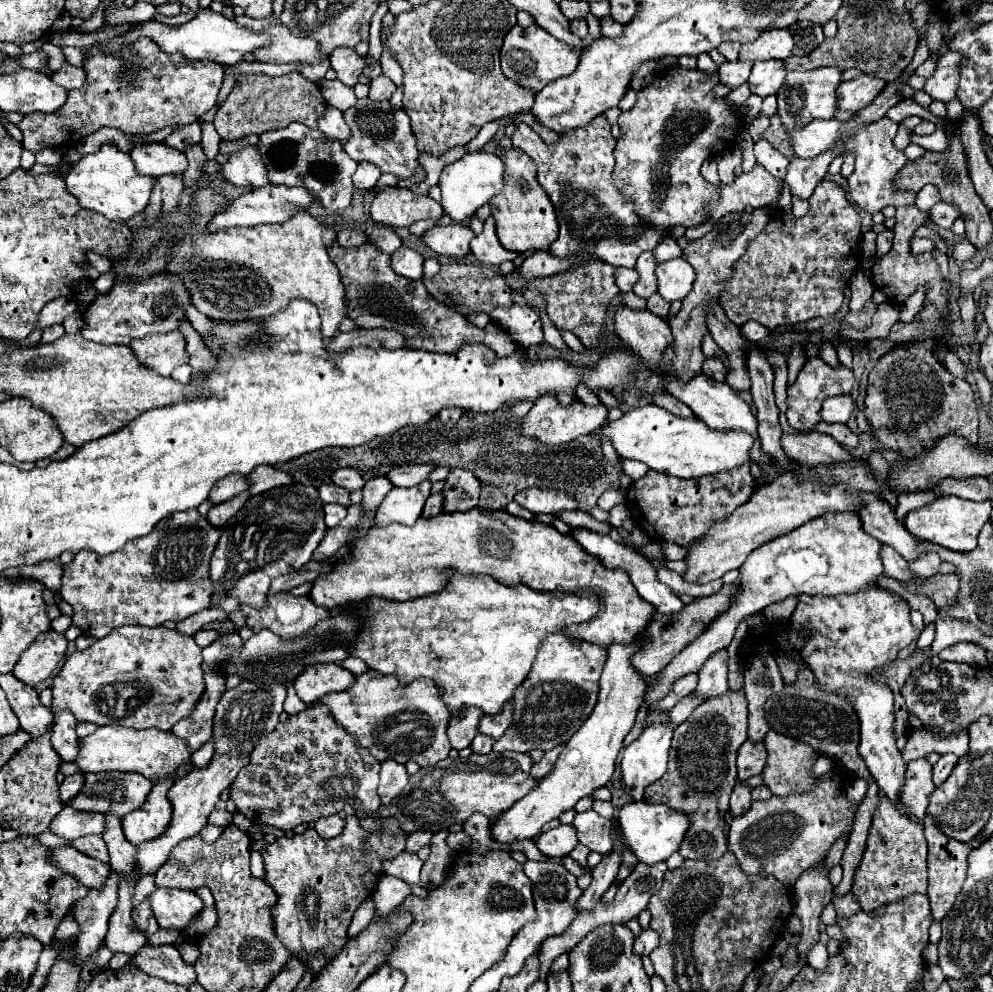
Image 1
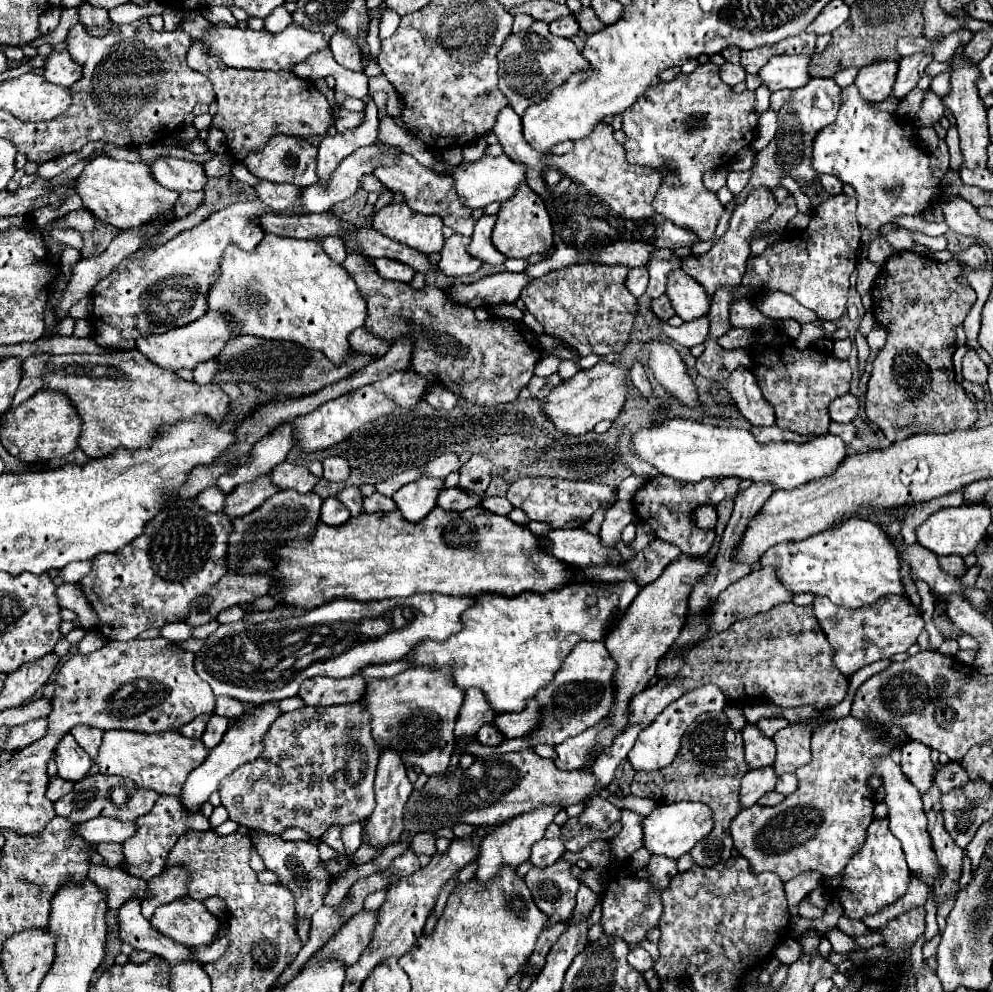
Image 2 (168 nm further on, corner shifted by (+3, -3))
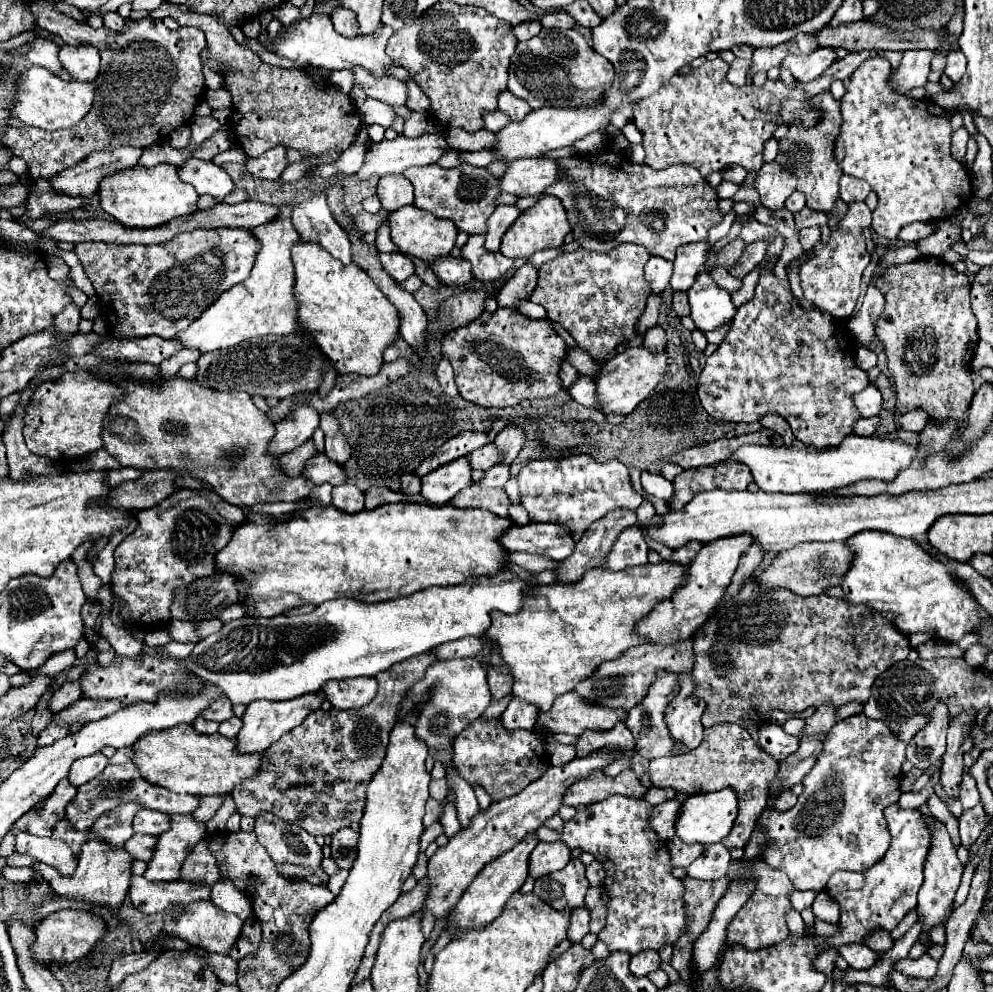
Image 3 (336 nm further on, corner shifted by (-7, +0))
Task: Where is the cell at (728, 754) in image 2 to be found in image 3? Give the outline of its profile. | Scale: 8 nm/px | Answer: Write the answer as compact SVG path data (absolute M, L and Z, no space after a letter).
M717 723L705 729L703 743L695 751L679 757L653 759L649 763L649 779L653 787L659 789L671 787L677 793L685 793L685 795L719 791L725 787L735 789L739 797L739 817L735 819L731 833L721 841L727 849L735 849L747 845L759 813L767 807L767 799L769 799L767 787L775 777L777 769L779 763L769 753L759 749L753 737L743 727L739 727L737 723Z

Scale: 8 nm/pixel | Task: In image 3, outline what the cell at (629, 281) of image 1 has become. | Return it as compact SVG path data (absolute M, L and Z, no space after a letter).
M651 257L645 265L645 279L655 295L659 295L671 279L671 261L663 261L661 257Z

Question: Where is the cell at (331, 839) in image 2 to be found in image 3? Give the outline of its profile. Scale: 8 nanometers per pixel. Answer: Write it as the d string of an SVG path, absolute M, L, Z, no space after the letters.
M345 827L345 829L339 829L339 833L335 833L331 839L333 839L331 841L331 857L335 859L335 863L341 869L351 869L351 865L355 861L359 833L353 831L351 827Z

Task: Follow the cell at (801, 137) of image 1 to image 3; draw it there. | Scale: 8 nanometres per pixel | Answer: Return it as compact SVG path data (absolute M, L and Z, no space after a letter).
M873 57L863 61L857 71L851 75L849 87L841 99L841 113L843 123L839 137L835 141L835 161L843 167L845 175L853 175L857 179L865 179L871 189L877 193L879 203L873 211L873 231L877 235L895 241L897 233L903 225L913 221L941 221L955 215L971 199L971 177L967 169L951 157L949 141L951 141L951 127L949 127L949 111L937 107L925 99L911 99L907 95L899 95L887 87L891 65L887 59Z

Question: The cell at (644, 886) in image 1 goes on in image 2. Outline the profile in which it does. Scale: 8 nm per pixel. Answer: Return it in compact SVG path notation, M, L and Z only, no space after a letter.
M653 856L649 862L649 872L651 872L649 880L657 888L661 886L661 890L663 890L669 886L671 878L677 874L677 860L671 860L667 856Z

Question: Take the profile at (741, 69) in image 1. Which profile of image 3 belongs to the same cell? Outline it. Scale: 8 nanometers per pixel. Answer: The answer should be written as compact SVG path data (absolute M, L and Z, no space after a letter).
M735 59L727 73L727 81L733 85L743 85L747 81L747 71L749 71L749 63L745 59Z

